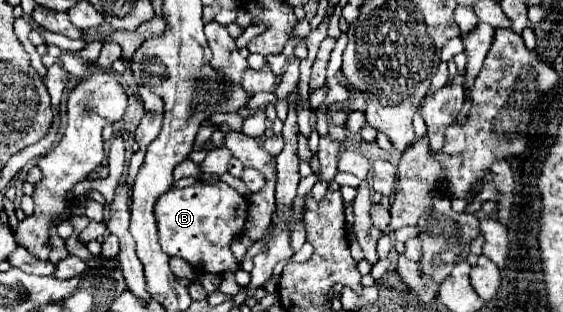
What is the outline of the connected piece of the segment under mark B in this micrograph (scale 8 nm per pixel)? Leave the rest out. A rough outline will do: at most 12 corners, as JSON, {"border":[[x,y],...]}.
{"border":[[228,184],[170,188],[160,246],[198,272],[238,270],[248,202]]}

